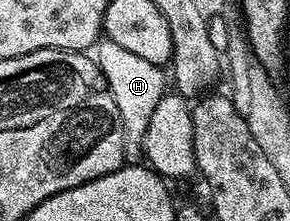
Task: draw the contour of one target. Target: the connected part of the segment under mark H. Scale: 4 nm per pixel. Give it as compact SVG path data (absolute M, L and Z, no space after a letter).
M106 38L98 41L93 56L103 71L107 88L113 102L117 102L117 110L121 114L123 133L127 139L123 147L123 159L128 165L138 165L144 159L143 139L145 130L149 130L149 118L153 118L153 110L157 110L157 102L161 102L165 94L166 88L163 87L168 87L168 77L160 65L145 62L145 58L137 58L137 54L124 50L122 46L117 46L117 42Z

